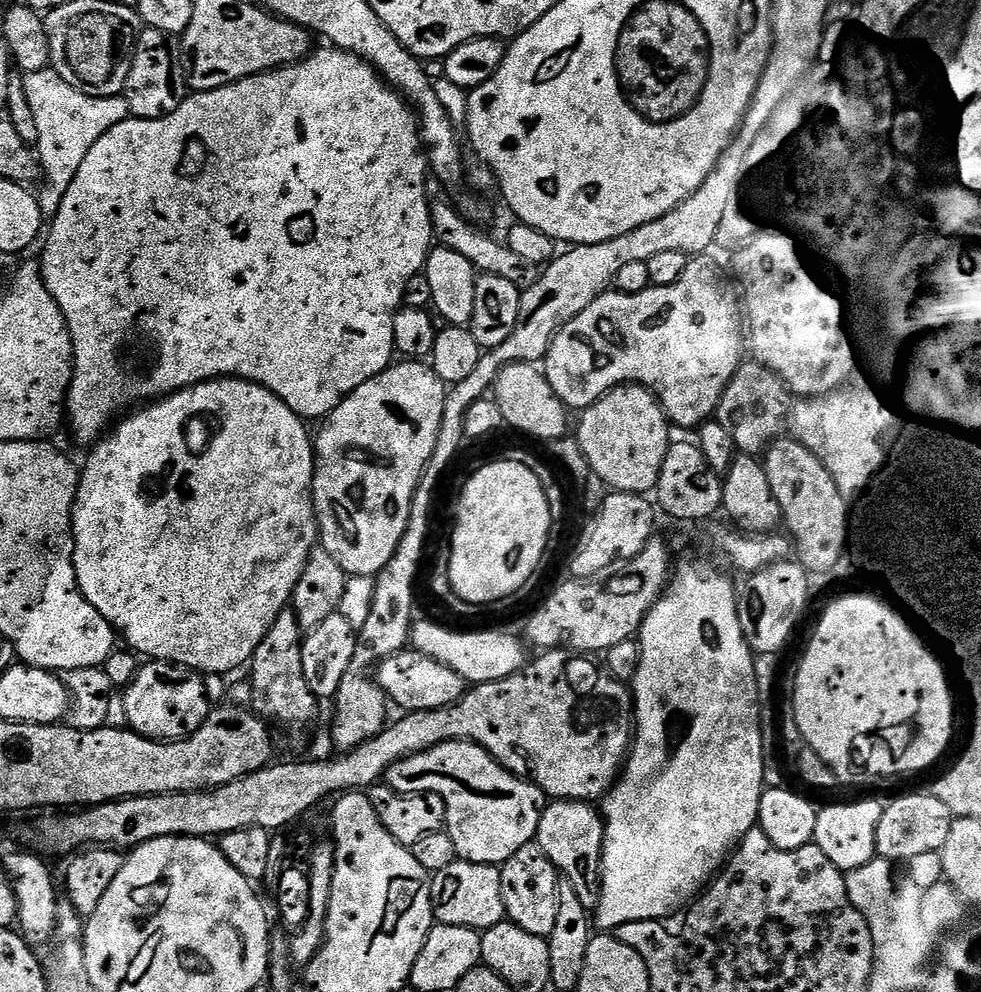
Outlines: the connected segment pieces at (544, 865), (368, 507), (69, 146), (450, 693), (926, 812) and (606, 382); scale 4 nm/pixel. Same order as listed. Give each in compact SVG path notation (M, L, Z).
M534 842L522 846L505 864L499 865L502 878L502 902L504 915L511 923L518 925L526 934L548 937L554 934L554 922L558 918L558 894L562 877L554 862L546 858L542 846Z
M408 358L399 364L393 363L382 374L362 382L350 395L344 399L330 415L319 425L320 433L314 436L314 471L312 473L312 507L316 510L316 526L318 540L325 550L342 566L349 577L369 576L375 578L380 571L390 562L390 558L396 552L402 542L402 534L408 525L408 519L412 513L412 499L416 493L416 487L420 485L420 479L424 477L424 468L430 462L430 454L434 452L434 442L438 438L438 426L442 422L442 410L444 409L444 397L446 385L444 381L434 374L431 363L421 362L416 358Z
M49 66L37 72L29 72L23 77L26 102L30 102L30 111L34 113L34 126L38 130L38 142L34 146L35 155L40 162L40 171L44 189L38 192L40 212L46 217L55 216L66 190L70 190L70 182L74 182L74 174L78 174L78 166L82 166L82 158L115 124L129 119L128 103L123 95L91 96L82 94L56 73Z
M405 648L394 655L381 660L375 671L377 684L383 689L385 697L401 711L421 712L422 710L442 709L443 706L452 705L461 699L466 691L466 681L452 668L436 663L428 656L413 648Z
M916 792L913 796L900 796L897 800L887 801L876 831L876 856L891 862L907 862L917 854L939 852L942 846L946 846L946 834L950 834L953 819L952 812L946 810L946 806L942 806L942 802L938 802L938 798L931 794L923 796L922 793Z
M693 255L685 263L684 269L676 280L671 282L656 282L642 289L640 292L605 290L593 298L576 316L561 324L559 330L553 334L552 341L543 356L542 371L544 377L548 379L548 385L554 390L554 394L558 394L558 398L564 404L565 408L569 410L583 410L591 406L594 401L599 400L605 392L608 392L614 387L622 384L639 384L641 388L647 388L659 400L665 417L675 427L677 424L680 428L693 427L692 429L695 429L705 419L706 413L704 413L704 407L708 403L711 405L719 397L726 383L725 377L737 367L738 361L741 359L739 356L740 352L742 356L742 324L738 319L737 305L734 303L733 297L731 300L728 297L727 290L720 285L720 276L716 273L715 266L706 257L695 256Z

